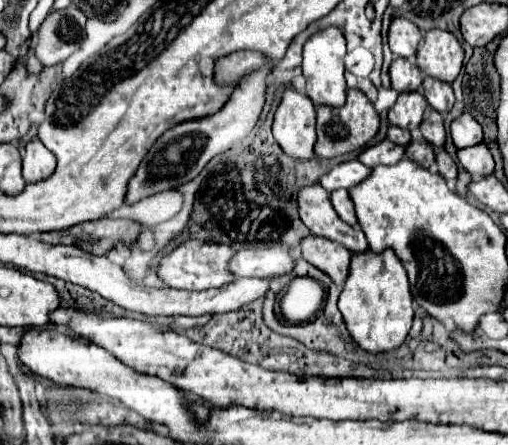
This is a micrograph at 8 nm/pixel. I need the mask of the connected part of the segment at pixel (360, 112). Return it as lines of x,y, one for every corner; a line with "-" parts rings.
348,89
346,103
342,107
318,107
318,123
316,123
318,141
314,145
314,153
318,157
340,157
344,153
358,151
378,133
378,125
380,117
372,101
362,91

